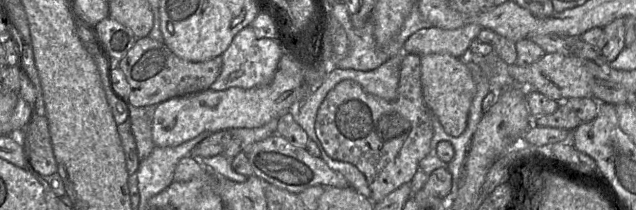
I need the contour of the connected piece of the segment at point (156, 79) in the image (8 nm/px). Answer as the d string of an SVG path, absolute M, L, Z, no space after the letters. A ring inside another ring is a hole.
M149 36L137 39L133 47L117 63L131 87L129 105L136 107L158 105L174 97L209 89L222 70L222 55L202 62L191 62L175 55L168 46Z

